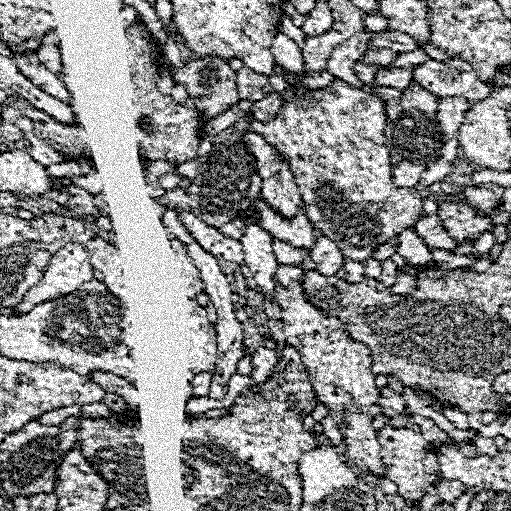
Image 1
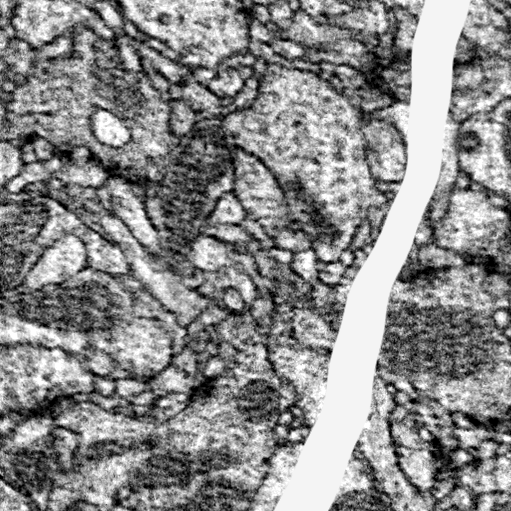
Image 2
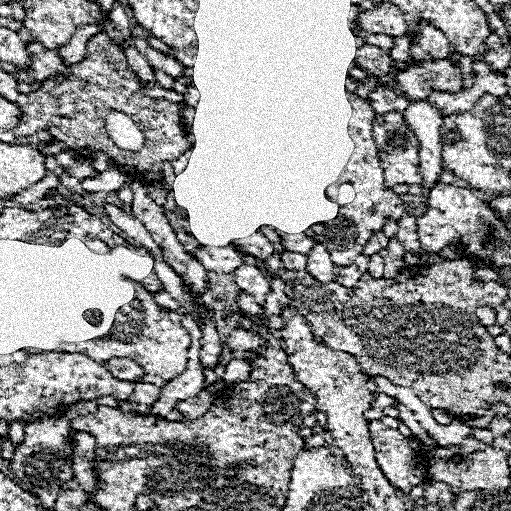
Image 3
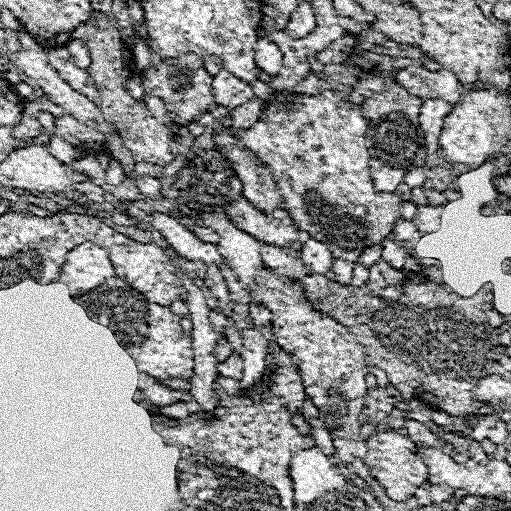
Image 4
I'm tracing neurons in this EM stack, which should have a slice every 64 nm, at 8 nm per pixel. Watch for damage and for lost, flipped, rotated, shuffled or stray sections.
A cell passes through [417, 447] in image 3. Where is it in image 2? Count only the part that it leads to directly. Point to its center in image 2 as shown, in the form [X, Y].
[420, 461]

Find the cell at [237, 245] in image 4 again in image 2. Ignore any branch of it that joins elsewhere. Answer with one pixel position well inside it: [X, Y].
[244, 283]

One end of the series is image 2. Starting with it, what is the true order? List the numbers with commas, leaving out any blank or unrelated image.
2, 3, 1, 4

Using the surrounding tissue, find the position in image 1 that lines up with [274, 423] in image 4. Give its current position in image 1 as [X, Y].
[284, 421]

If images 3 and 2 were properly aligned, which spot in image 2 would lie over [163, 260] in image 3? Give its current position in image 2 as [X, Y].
[144, 256]

